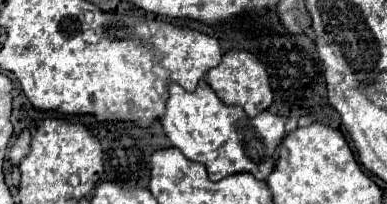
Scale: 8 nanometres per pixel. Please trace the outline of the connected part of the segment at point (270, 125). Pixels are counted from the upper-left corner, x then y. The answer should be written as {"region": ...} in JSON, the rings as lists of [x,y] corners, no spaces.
{"region":[[[171,83],[169,101],[161,125],[171,141],[189,161],[203,163],[211,181],[235,173],[251,173],[261,181],[275,169],[277,147],[285,135],[285,119],[269,111],[247,119],[241,107],[227,107],[209,85],[199,85],[195,93],[187,93],[183,87]]]}

